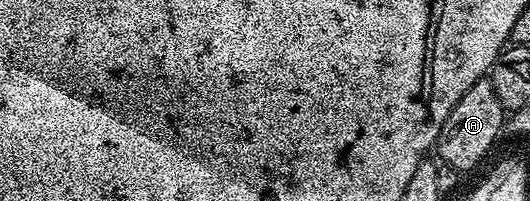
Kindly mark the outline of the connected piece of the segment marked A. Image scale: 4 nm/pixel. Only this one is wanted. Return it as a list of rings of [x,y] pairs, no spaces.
[[[486,79],[476,81],[458,103],[454,111],[446,115],[446,123],[440,132],[438,150],[445,166],[450,169],[467,171],[472,169],[492,149],[492,144],[500,137],[500,128],[506,125],[506,110],[498,99],[491,82]]]

